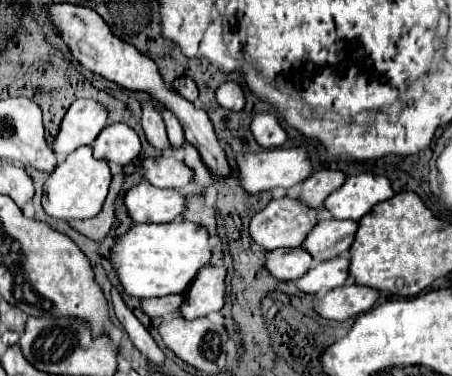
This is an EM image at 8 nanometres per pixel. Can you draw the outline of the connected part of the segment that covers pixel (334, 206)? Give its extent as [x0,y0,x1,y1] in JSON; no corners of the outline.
[325,174,393,222]

